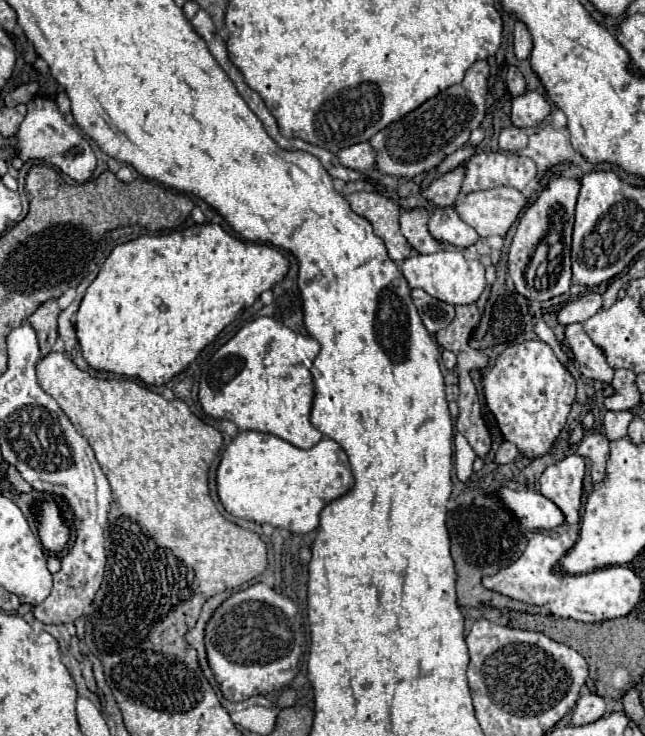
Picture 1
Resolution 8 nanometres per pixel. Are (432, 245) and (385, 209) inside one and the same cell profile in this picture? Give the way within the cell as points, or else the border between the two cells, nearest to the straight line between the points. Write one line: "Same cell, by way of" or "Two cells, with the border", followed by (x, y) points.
Two cells, with the border (402, 209), (401, 216), (399, 219), (401, 233), (406, 237), (406, 240), (408, 240), (409, 247), (413, 248), (414, 253)

